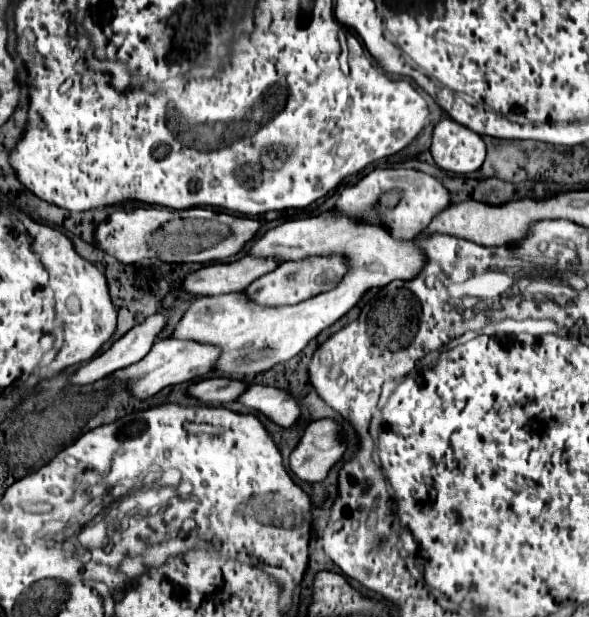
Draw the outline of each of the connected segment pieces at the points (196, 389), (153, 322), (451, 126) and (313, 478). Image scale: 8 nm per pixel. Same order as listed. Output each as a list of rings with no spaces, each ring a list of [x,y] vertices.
[[[212,377],[212,379],[202,379],[198,383],[190,383],[190,387],[186,389],[186,395],[202,403],[224,405],[224,403],[236,401],[242,389],[246,389],[244,381],[236,381],[228,377]]]
[[[156,313],[154,317],[148,317],[144,323],[136,325],[124,337],[120,337],[102,355],[94,357],[92,361],[84,363],[78,371],[68,375],[68,385],[90,385],[98,379],[104,379],[116,369],[122,369],[140,361],[150,351],[150,347],[154,345],[156,333],[164,325],[166,325],[164,313]]]
[[[442,119],[432,133],[430,153],[438,167],[452,173],[474,173],[480,169],[486,157],[486,145],[482,137],[454,119]]]
[[[332,419],[312,421],[294,451],[290,453],[290,471],[308,483],[322,481],[330,467],[344,453],[340,425]]]

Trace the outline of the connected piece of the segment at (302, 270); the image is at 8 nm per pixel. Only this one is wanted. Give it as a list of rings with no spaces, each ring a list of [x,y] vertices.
[[[310,257],[306,261],[290,261],[278,265],[274,271],[266,273],[252,281],[244,293],[246,297],[262,307],[280,307],[280,305],[294,305],[308,297],[314,297],[322,291],[330,291],[346,273],[344,257]]]

